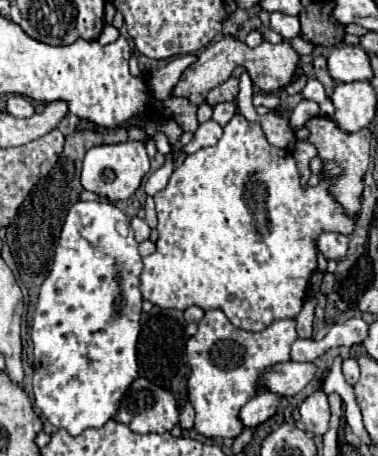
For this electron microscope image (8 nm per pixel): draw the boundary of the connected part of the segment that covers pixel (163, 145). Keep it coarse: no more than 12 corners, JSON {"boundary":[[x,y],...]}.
{"boundary":[[161,131],[155,134],[153,140],[157,151],[165,156],[177,156],[184,147],[173,149],[167,137]]}

